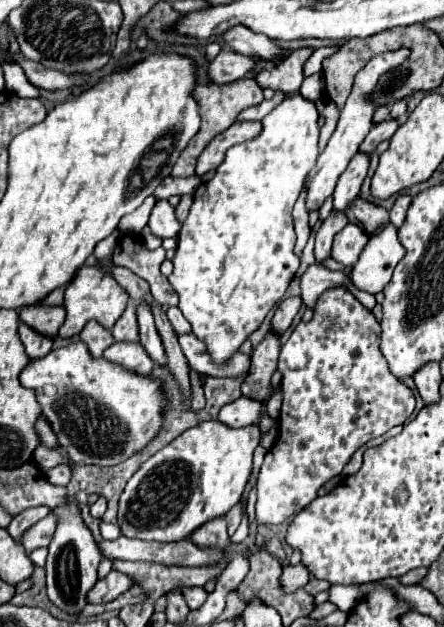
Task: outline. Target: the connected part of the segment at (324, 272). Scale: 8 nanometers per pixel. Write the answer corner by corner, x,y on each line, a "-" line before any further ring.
312,263
300,277
300,289
302,289
302,299
308,307
314,307
316,299
320,297
320,293
324,293
328,287
334,285
348,285
350,281
342,271
330,271
320,263

